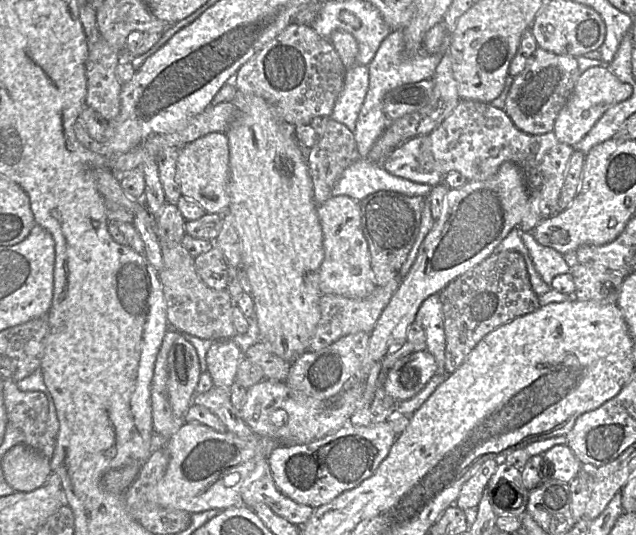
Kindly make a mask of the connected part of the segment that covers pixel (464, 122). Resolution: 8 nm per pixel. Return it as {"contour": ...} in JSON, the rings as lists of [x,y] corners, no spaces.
{"contour":[[[463,99],[429,134],[429,138],[434,160],[444,175],[455,170],[460,172],[467,181],[483,181],[493,176],[504,162],[512,162],[522,170],[528,191],[528,201],[526,213],[518,226],[520,231],[532,232],[540,222],[559,213],[558,201],[573,147],[560,142],[553,131],[541,135],[526,134],[515,127],[505,110],[498,109],[490,103]]]}

